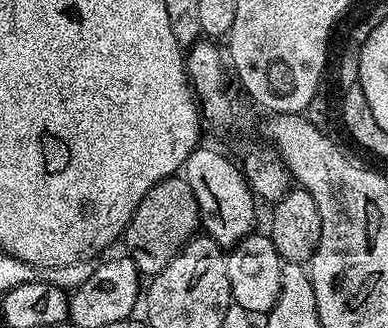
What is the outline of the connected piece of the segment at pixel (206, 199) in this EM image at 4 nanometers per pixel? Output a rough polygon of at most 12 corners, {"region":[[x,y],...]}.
{"region":[[196,146],[185,178],[202,230],[230,249],[256,230],[236,160]]}

